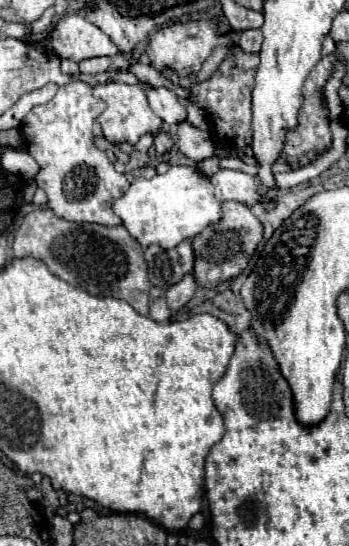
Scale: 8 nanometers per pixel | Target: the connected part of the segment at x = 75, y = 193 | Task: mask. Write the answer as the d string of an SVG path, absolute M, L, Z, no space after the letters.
M77 81L59 87L49 103L33 107L19 127L27 153L39 163L35 183L47 193L47 205L59 219L99 225L121 223L121 219L109 209L109 201L119 197L129 187L129 181L113 169L105 151L95 145L93 123L103 111L105 101L93 97L93 87Z

